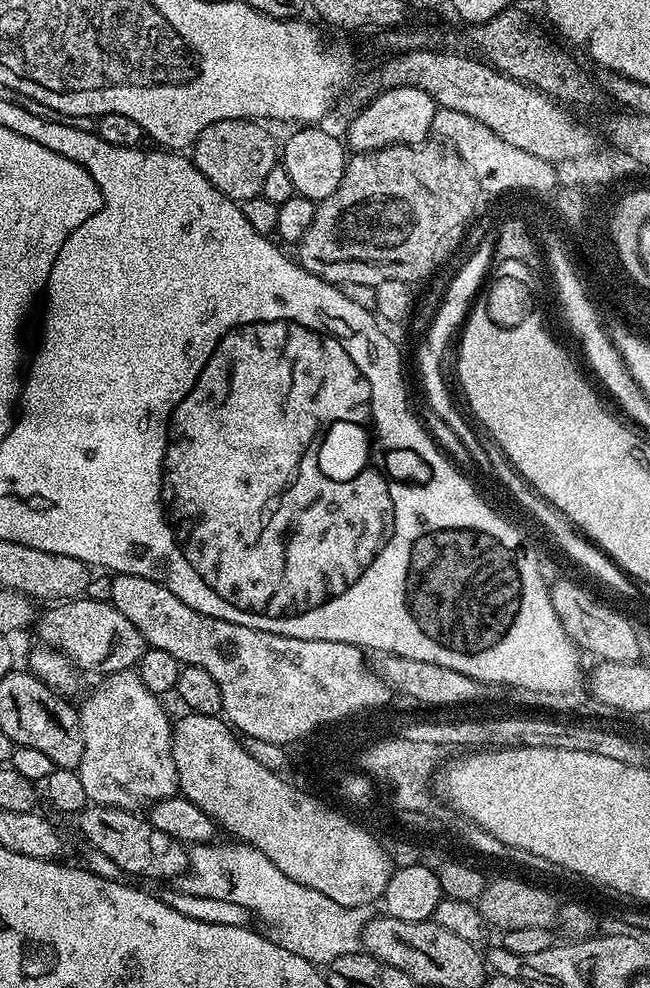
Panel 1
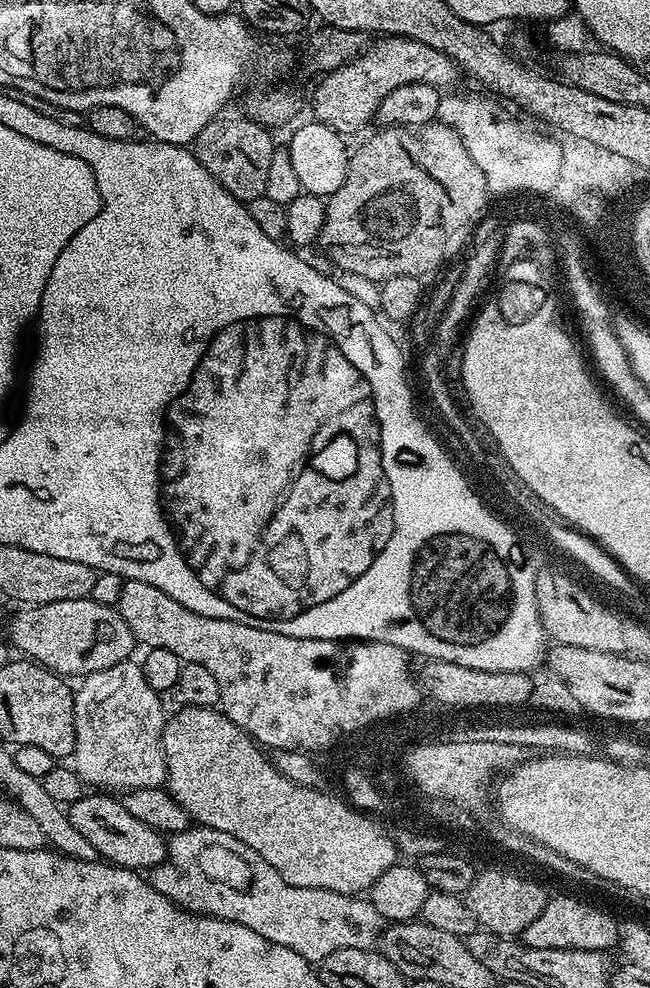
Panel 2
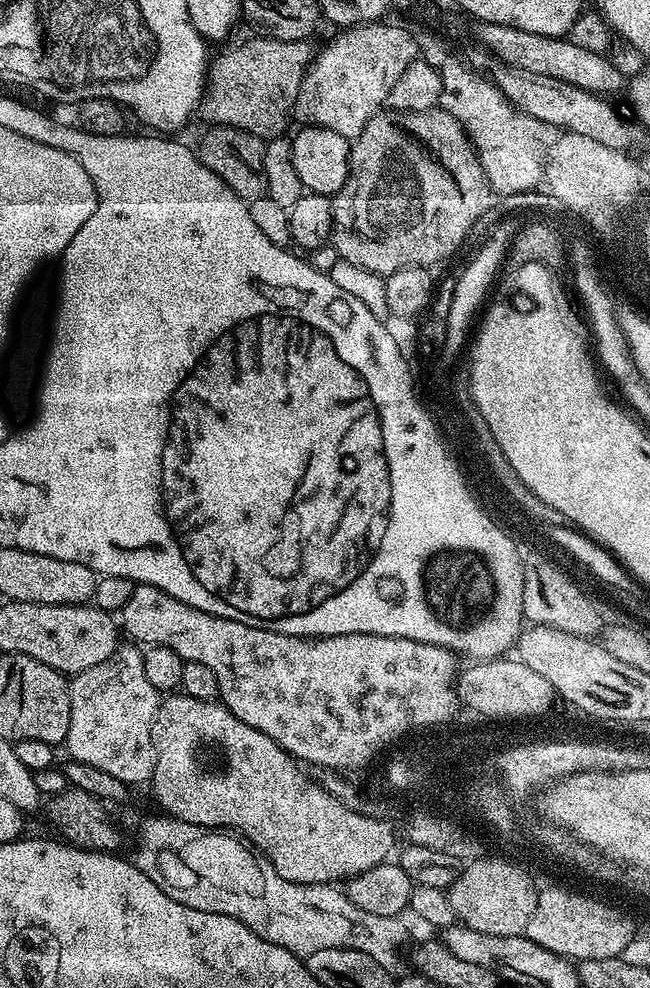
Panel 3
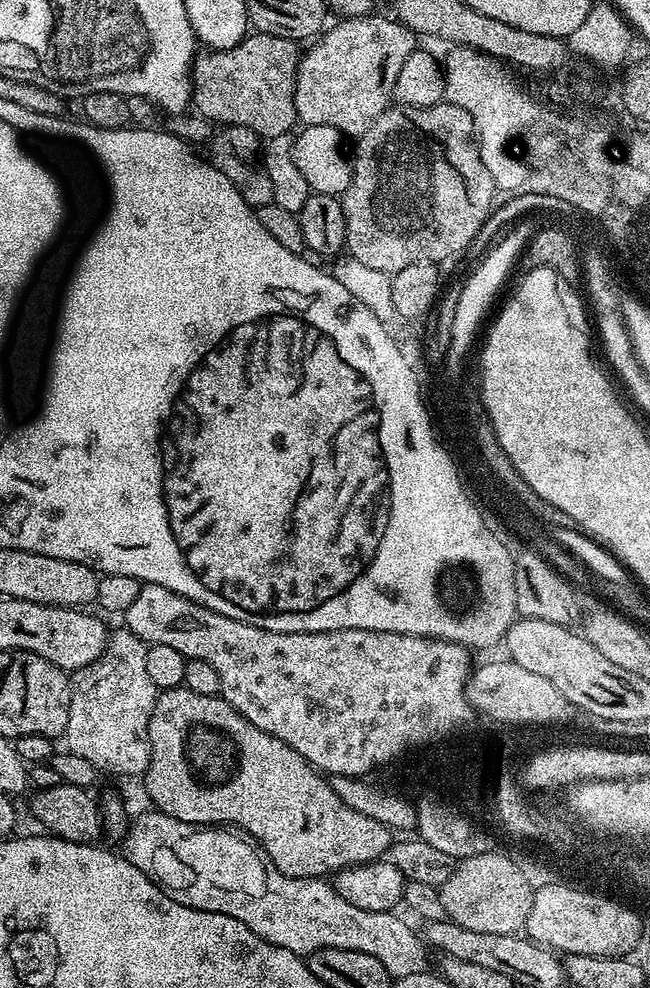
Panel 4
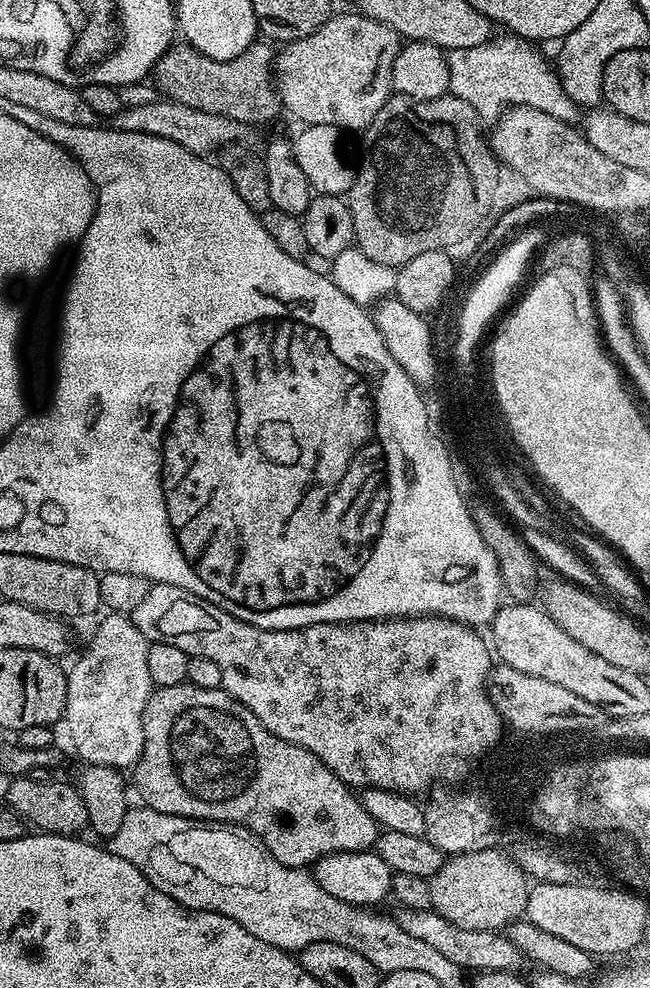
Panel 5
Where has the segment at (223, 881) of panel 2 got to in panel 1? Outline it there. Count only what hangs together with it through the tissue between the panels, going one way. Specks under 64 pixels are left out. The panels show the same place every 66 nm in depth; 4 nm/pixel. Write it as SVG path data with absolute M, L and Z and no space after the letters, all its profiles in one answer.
M243 842L220 843L191 845L188 854L188 871L178 880L181 892L198 894L202 898L218 898L242 906L255 919L257 916L265 924L263 927L270 933L271 939L317 966L327 966L334 958L361 951L360 935L370 919L367 907L338 906L338 902L326 898L326 894L318 894L318 890L310 890L310 886L302 886L302 882L294 882L286 878L286 874L282 874L282 870L278 870L278 866L274 866L274 862L270 862L270 858L266 858L266 854L262 854L257 848L251 848L249 844Z

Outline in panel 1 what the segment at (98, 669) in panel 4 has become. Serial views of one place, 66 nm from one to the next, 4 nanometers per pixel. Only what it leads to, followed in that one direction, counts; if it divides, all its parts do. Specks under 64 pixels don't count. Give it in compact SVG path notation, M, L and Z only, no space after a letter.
M139 671L109 672L104 680L79 705L80 725L82 726L82 762L78 769L82 787L92 804L104 804L108 808L140 810L158 800L177 795L180 783L174 766L172 753L173 721L168 721L164 713L161 697L154 695L142 686Z

